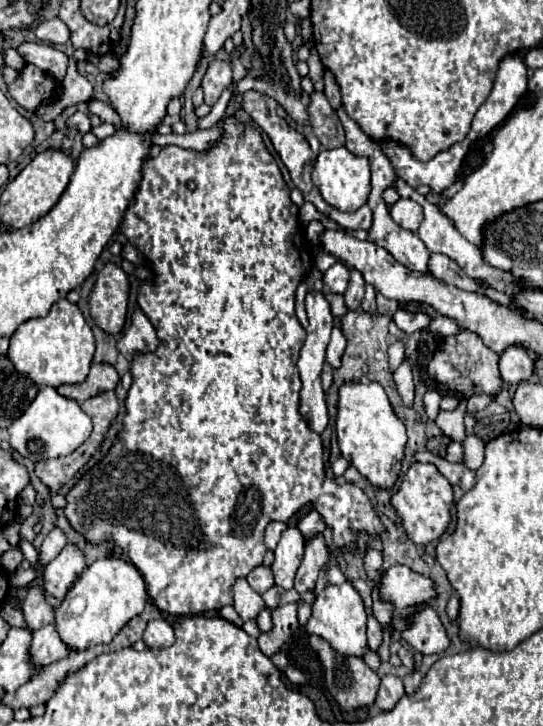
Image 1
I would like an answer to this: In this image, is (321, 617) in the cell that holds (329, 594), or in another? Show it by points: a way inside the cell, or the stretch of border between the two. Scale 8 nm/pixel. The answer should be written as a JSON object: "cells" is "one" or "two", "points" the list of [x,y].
{"cells":"one","points":[[334,610]]}

